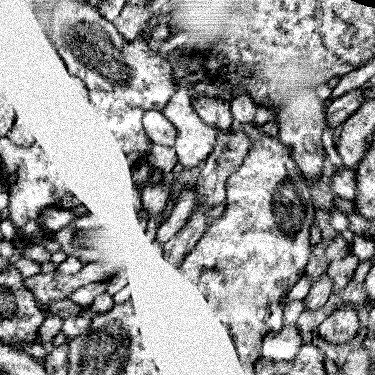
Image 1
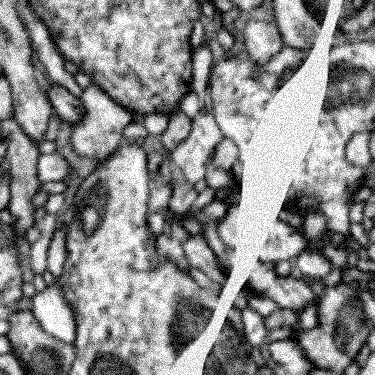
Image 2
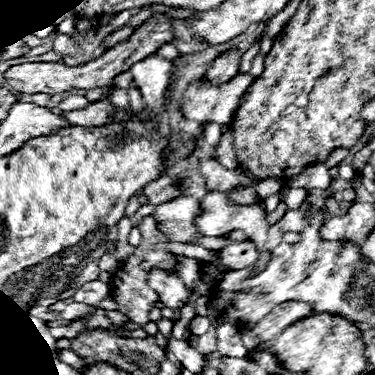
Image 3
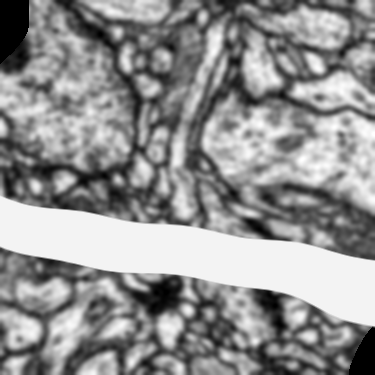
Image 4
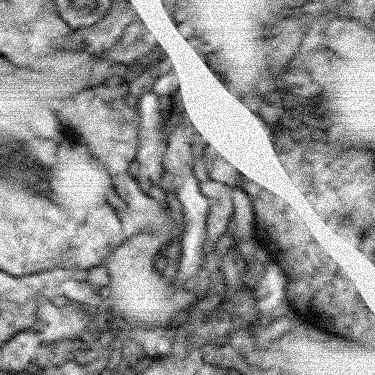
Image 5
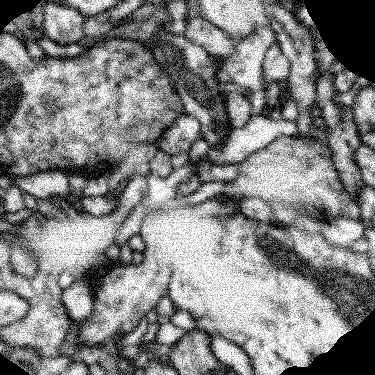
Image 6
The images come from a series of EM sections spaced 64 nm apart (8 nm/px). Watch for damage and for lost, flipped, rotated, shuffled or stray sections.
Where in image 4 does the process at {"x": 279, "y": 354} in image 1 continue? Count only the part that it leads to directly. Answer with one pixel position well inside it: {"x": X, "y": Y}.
{"x": 346, "y": 89}

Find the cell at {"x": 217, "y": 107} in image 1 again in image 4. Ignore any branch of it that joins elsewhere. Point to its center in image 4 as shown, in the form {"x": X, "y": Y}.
{"x": 157, "y": 151}

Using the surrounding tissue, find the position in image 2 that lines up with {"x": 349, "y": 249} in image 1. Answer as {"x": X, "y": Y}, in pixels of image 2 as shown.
{"x": 26, "y": 220}

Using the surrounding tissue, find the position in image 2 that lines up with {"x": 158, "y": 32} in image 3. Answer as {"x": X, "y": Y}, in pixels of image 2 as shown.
{"x": 29, "y": 150}

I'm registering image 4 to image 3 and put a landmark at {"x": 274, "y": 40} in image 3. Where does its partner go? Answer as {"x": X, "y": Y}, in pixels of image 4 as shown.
{"x": 107, "y": 39}

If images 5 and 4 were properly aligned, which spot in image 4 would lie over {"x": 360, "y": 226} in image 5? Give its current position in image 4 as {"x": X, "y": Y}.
{"x": 46, "y": 96}

